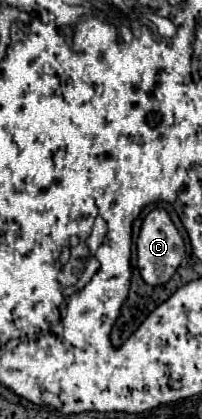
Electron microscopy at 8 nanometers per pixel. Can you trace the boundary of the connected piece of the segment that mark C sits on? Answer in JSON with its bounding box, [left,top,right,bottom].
[136,208,186,286]

